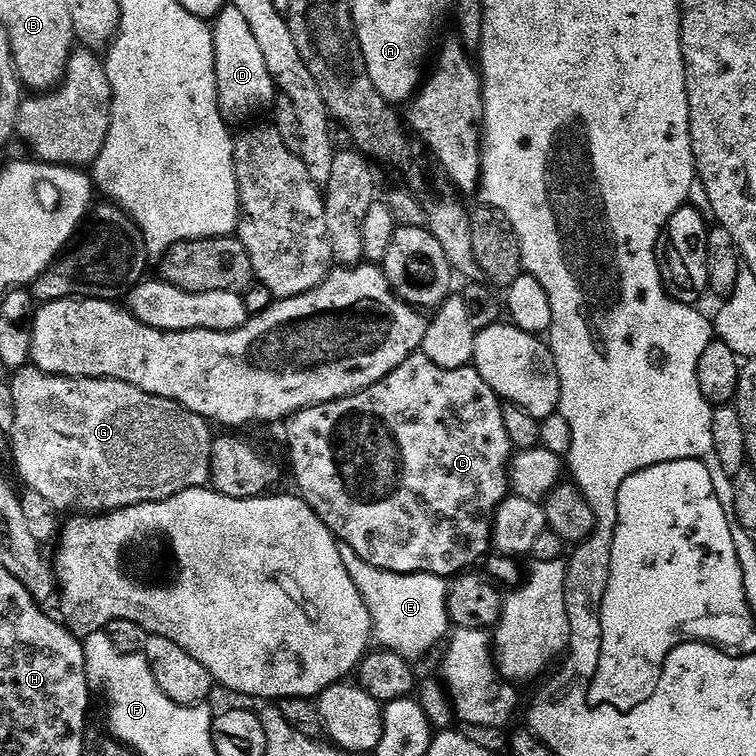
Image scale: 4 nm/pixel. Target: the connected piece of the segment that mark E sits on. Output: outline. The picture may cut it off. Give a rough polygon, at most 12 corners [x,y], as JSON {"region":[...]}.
{"region":[[340,545],[381,649],[419,661],[449,635],[445,577],[384,572]]}

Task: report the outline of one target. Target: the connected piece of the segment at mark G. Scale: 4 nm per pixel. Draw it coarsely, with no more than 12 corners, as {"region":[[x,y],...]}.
{"region":[[10,380],[10,456],[66,514],[212,475],[213,429],[126,382]]}

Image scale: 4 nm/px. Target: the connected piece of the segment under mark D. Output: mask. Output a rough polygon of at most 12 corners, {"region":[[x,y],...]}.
{"region":[[221,10],[211,30],[220,113],[230,126],[275,105],[250,25]]}

